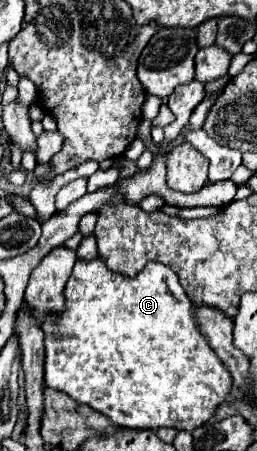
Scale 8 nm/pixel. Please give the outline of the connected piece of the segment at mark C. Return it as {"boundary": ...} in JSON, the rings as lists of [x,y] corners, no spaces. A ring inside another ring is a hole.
{"boundary":[[[100,258],[90,260],[90,262],[78,260],[72,276],[68,280],[68,286],[64,290],[64,296],[66,296],[66,310],[60,314],[60,318],[56,316],[56,320],[46,320],[42,326],[42,330],[46,334],[44,344],[46,344],[46,386],[48,388],[54,388],[58,392],[66,392],[70,398],[74,398],[80,404],[88,404],[96,412],[106,414],[120,428],[158,430],[158,428],[166,426],[166,428],[192,432],[194,428],[200,428],[202,424],[206,424],[216,414],[218,406],[222,406],[228,400],[230,390],[232,390],[232,376],[230,376],[228,368],[224,366],[224,362],[212,352],[208,340],[204,340],[204,336],[196,324],[196,318],[194,318],[192,302],[186,296],[184,288],[180,286],[178,276],[176,276],[176,272],[172,272],[172,268],[158,264],[158,262],[150,262],[150,264],[146,264],[146,268],[136,278],[126,278],[122,274],[108,270],[108,266]]]}

